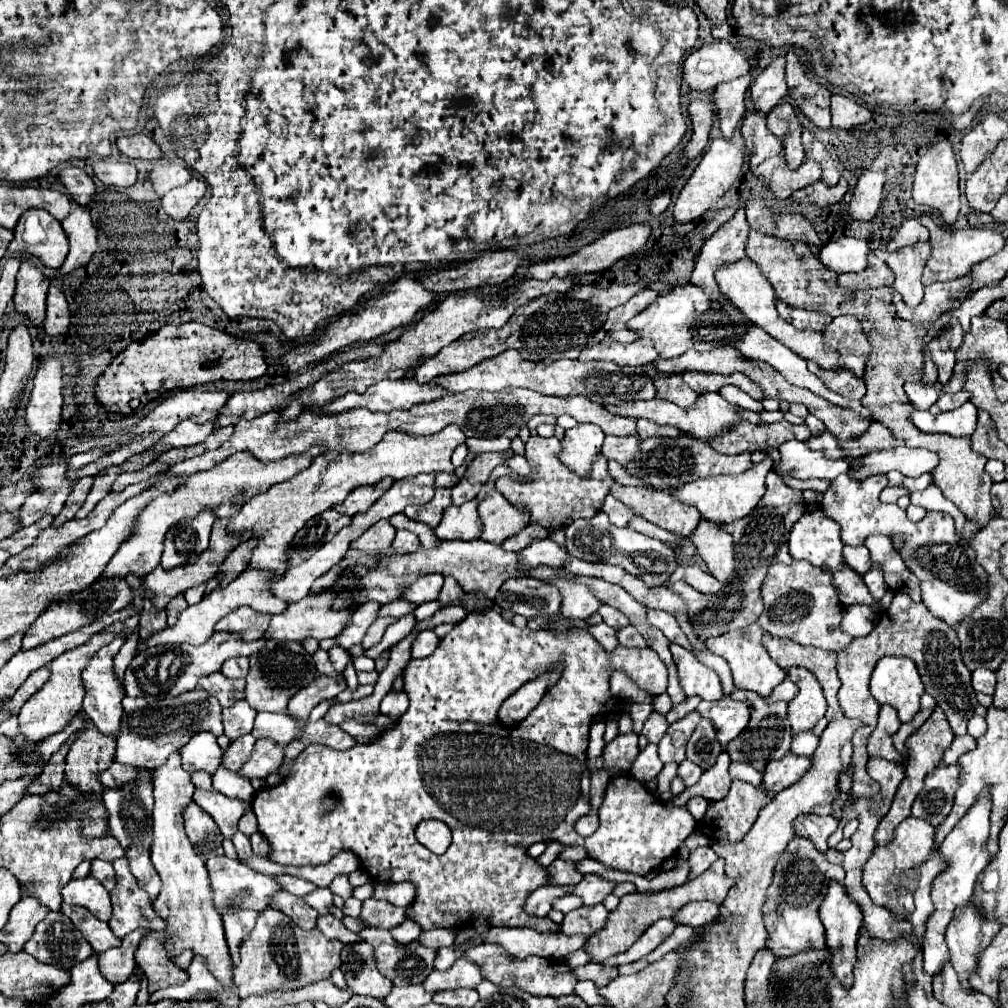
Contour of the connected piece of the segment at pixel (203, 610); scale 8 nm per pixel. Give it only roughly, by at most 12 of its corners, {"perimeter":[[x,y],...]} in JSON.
{"perimeter":[[246,569],[232,583],[186,607],[174,627],[138,649],[202,645],[214,625],[240,605],[282,613],[270,571]]}

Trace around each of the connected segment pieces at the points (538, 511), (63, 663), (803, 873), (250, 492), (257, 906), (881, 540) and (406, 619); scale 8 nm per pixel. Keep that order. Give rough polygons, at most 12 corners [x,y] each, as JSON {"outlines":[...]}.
{"outlines":[[[530,437],[534,483],[496,479],[548,531],[602,511],[616,479],[600,453],[588,477],[560,463],[560,439]],[[112,633],[56,657],[48,683],[18,713],[28,745],[80,711],[82,669]],[[794,837],[764,907],[776,957],[826,945],[818,907],[832,867]],[[322,447],[262,463],[236,453],[158,495],[100,579],[148,575],[164,535],[210,509],[232,517],[244,501],[292,479]],[[226,855],[206,861],[214,905],[226,911],[268,907],[280,891]],[[886,535],[864,545],[882,567],[886,585],[922,601],[919,579],[892,549]],[[414,613],[388,625],[382,641],[364,655],[374,660],[406,637],[416,625]]]}

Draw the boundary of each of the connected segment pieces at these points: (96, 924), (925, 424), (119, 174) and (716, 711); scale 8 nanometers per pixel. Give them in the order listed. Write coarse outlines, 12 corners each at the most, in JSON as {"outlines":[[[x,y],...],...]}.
{"outlines":[[[63,903],[60,912],[96,953],[120,947],[108,923],[88,909]],[[968,401],[948,413],[912,411],[924,433],[972,435],[976,407]],[[96,159],[94,175],[110,187],[136,183],[130,161]],[[700,701],[726,749],[750,721],[744,701]]]}

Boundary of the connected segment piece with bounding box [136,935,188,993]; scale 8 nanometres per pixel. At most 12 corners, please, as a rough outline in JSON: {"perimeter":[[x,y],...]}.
{"perimeter":[[156,935],[136,951],[150,993],[188,979],[168,959]]}

